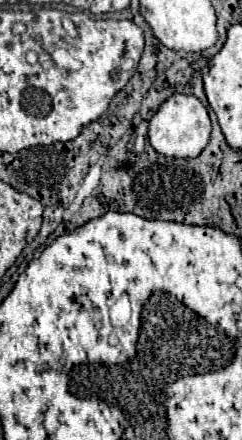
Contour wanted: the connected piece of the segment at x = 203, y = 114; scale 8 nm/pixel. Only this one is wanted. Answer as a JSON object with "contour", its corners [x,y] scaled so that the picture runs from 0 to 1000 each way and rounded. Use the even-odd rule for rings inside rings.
{"contour":[[[715,214],[698,218],[657,250],[616,273],[616,323],[624,332],[707,359],[806,359],[855,332],[872,305],[872,273],[855,245],[798,214]]]}

